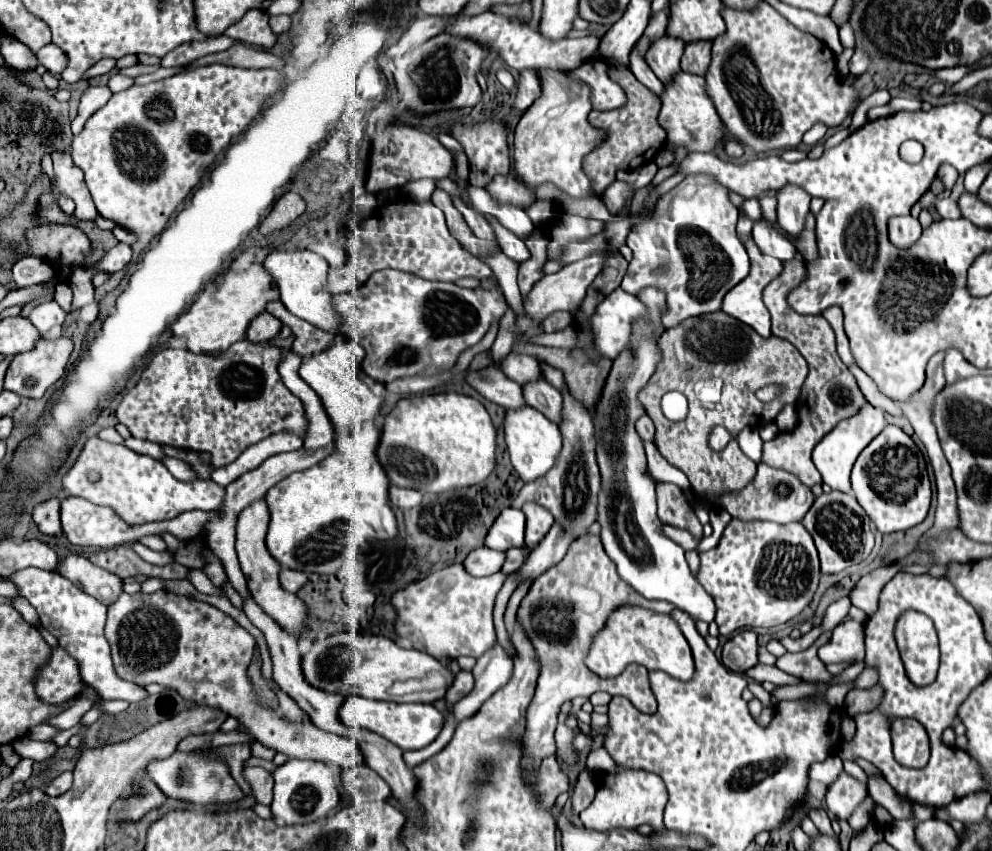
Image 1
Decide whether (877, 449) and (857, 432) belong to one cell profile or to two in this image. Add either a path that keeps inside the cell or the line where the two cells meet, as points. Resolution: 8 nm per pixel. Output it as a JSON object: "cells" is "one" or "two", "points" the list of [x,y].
{"cells":"two","points":[[852,489],[850,476],[857,457],[883,431],[886,425]]}

